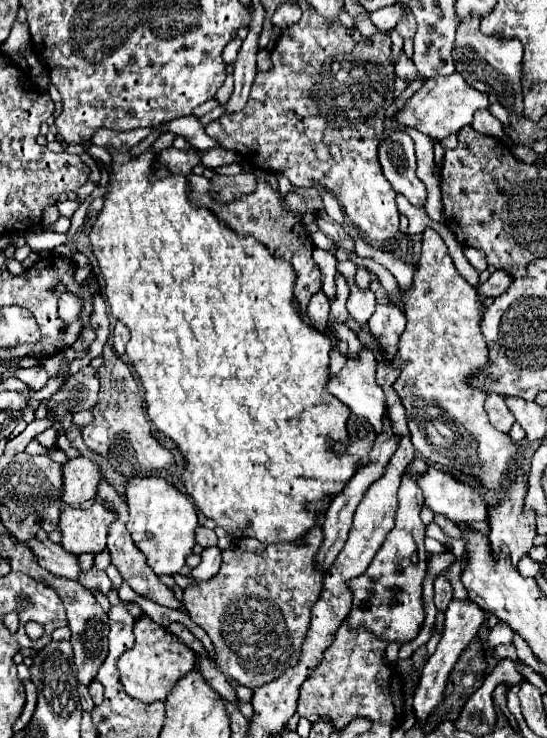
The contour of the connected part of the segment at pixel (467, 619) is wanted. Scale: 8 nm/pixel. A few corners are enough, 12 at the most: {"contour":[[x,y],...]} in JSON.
{"contour":[[451,600],[445,632],[417,684],[413,710],[425,720],[449,672],[477,634],[485,610]]}

